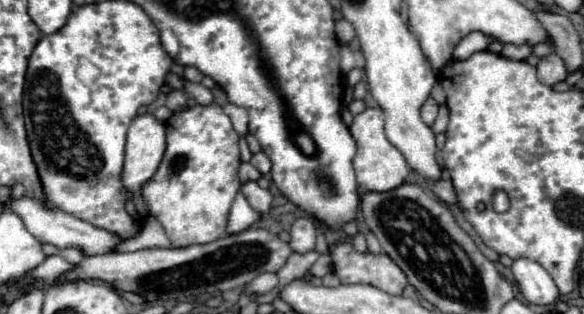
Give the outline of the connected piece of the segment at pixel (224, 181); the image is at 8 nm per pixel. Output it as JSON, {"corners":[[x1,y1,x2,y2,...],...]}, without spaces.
{"corners":[[217,103,173,113,165,125,165,157,139,193,149,215,163,225,173,247,211,243,223,237,231,203,243,185,239,179,239,135]]}

